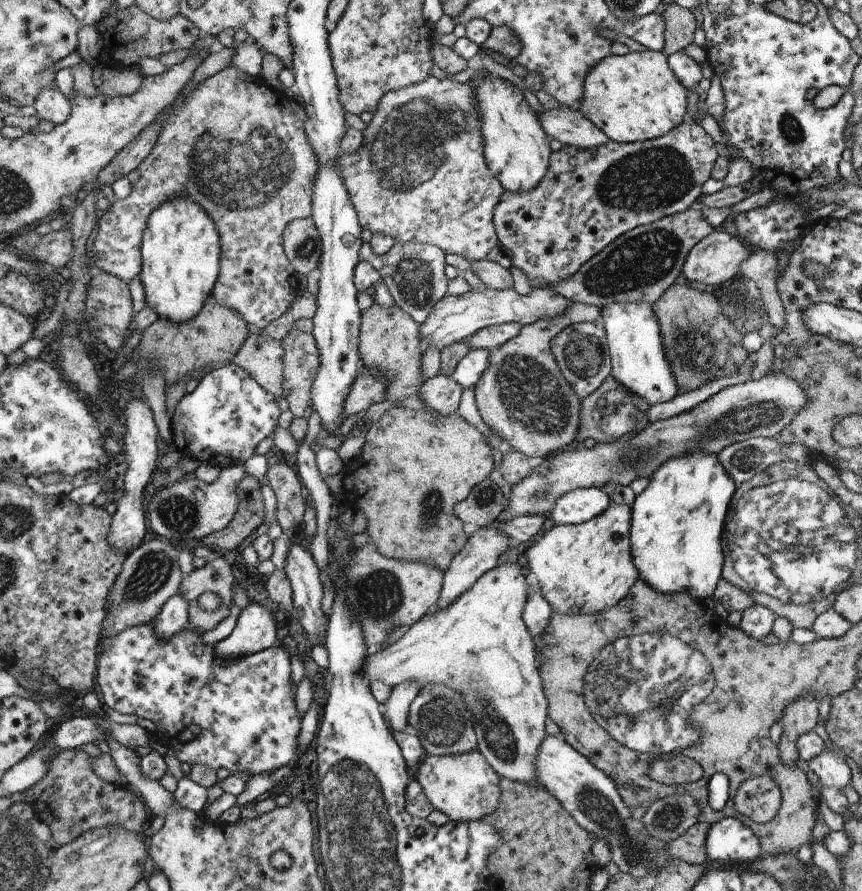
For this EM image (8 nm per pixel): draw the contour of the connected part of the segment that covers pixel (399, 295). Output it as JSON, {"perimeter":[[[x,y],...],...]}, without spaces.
{"perimeter":[[[396,242],[384,255],[372,260],[373,268],[380,274],[381,281],[388,287],[396,305],[418,325],[424,325],[432,308],[447,295],[445,262],[446,254],[435,245],[412,242]]]}

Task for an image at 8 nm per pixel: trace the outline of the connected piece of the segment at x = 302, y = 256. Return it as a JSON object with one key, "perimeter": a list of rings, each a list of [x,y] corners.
{"perimeter":[[[311,217],[291,221],[283,233],[283,248],[288,261],[301,276],[319,267],[323,244]]]}

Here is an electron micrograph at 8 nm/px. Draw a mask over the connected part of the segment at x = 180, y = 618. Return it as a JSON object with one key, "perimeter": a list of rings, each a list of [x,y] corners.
{"perimeter":[[[180,590],[163,606],[153,622],[153,630],[158,637],[171,638],[189,624],[189,603]]]}

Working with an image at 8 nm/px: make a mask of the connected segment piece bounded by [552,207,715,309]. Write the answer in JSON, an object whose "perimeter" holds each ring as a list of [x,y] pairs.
{"perimeter":[[[695,207],[650,225],[638,226],[616,238],[579,272],[552,289],[574,303],[593,305],[597,309],[628,301],[647,301],[654,305],[669,287],[681,280],[690,250],[713,231],[715,228],[701,218],[700,210]]]}

